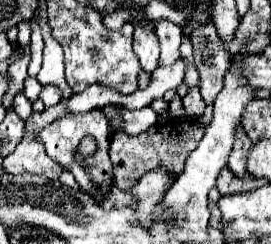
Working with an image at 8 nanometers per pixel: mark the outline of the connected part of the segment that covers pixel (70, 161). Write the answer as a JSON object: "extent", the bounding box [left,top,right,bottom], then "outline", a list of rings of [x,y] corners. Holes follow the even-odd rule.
{"extent":[39,111,113,203],"outline":[[[89,111],[89,113],[77,113],[77,115],[67,115],[67,117],[61,117],[57,121],[53,121],[49,127],[45,127],[39,137],[43,139],[43,145],[45,145],[45,151],[47,155],[57,161],[59,165],[63,165],[67,171],[73,173],[77,185],[81,191],[85,191],[87,195],[91,195],[97,203],[105,199],[105,193],[109,193],[109,189],[113,187],[113,183],[109,179],[111,177],[111,161],[107,159],[107,149],[109,149],[109,121],[103,117],[101,111]],[[85,137],[91,137],[95,139],[97,143],[97,149],[93,155],[83,155],[79,151],[79,143],[85,139]]]}

